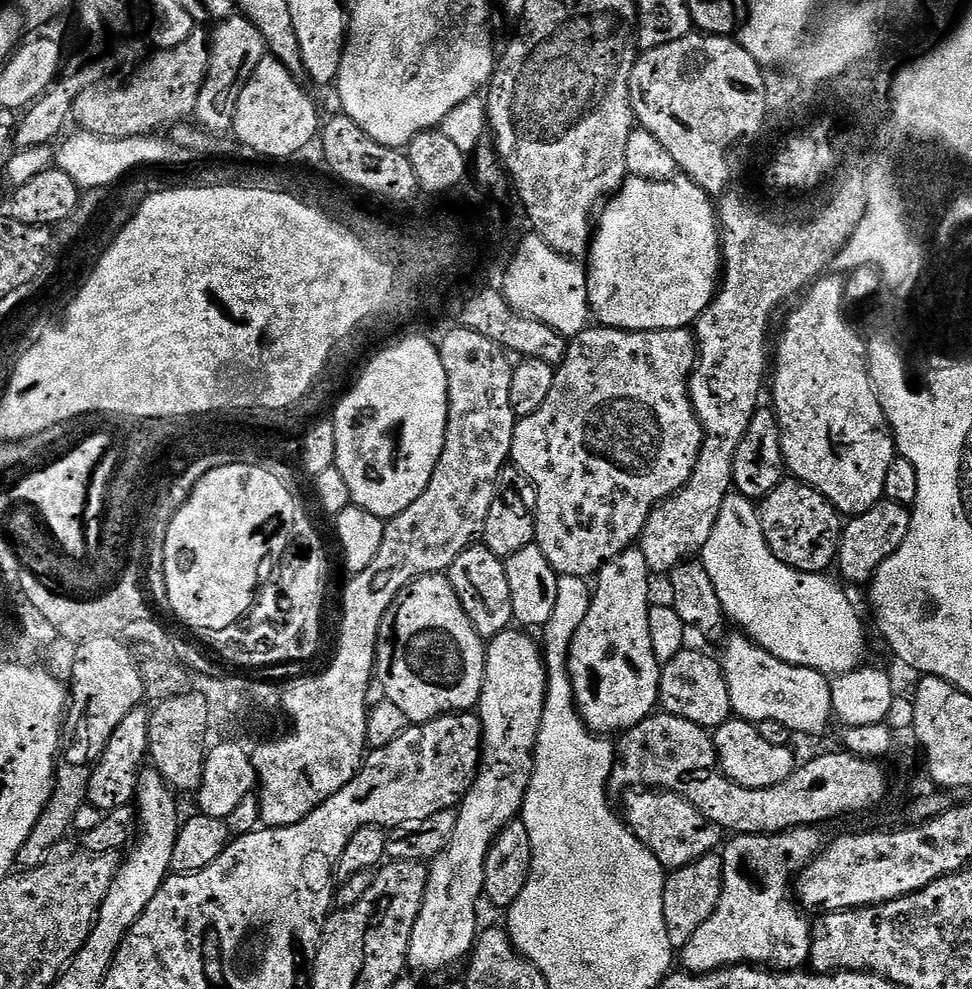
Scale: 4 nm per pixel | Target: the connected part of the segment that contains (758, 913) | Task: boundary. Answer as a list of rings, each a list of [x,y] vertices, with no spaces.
[[[801,826],[793,828],[787,832],[777,832],[775,834],[765,834],[762,836],[741,836],[733,835],[731,839],[723,845],[722,855],[724,858],[724,889],[722,890],[722,898],[718,902],[718,906],[714,910],[714,914],[710,914],[710,918],[706,918],[706,922],[702,922],[702,926],[698,926],[694,938],[690,938],[690,942],[686,942],[684,948],[679,949],[678,960],[682,963],[685,972],[716,972],[720,968],[731,968],[733,964],[750,964],[753,966],[767,966],[772,970],[800,970],[805,967],[812,959],[812,929],[813,921],[807,920],[805,909],[801,908],[799,903],[794,899],[794,877],[803,873],[808,863],[815,858],[819,852],[823,852],[826,847],[826,839],[819,827]]]

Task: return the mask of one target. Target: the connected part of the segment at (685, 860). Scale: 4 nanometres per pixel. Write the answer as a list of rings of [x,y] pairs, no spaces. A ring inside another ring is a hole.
[[[632,790],[625,796],[628,797],[624,800],[623,819],[630,831],[652,851],[654,858],[658,858],[658,862],[666,870],[675,870],[703,856],[713,855],[721,847],[722,841],[725,839],[726,833],[724,829],[714,822],[710,822],[710,818],[703,816],[691,802],[678,794],[663,790]]]

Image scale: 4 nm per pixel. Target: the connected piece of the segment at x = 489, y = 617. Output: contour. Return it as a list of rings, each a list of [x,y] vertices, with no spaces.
[[[477,542],[462,550],[458,558],[454,558],[446,575],[454,594],[458,594],[458,602],[462,602],[462,610],[466,610],[466,618],[470,618],[480,637],[491,638],[499,632],[509,631],[514,617],[510,602],[510,582],[506,582],[506,570],[501,557],[495,556],[483,542]]]

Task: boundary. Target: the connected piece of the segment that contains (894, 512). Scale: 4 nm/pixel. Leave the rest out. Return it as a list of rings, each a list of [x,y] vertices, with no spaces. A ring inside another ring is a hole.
[[[887,498],[880,500],[870,510],[860,516],[851,517],[844,524],[844,532],[840,536],[840,555],[838,569],[852,584],[867,585],[872,579],[872,573],[890,558],[906,542],[906,534],[910,530],[912,513],[903,504],[896,504]]]

